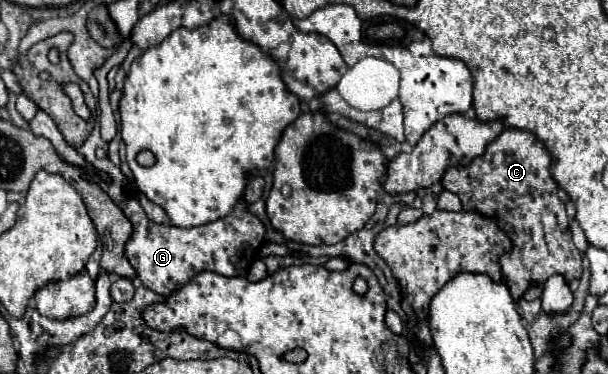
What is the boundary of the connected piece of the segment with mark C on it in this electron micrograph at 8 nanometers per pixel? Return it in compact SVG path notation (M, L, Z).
M505 128L483 156L463 168L449 168L441 180L445 190L461 198L463 210L493 214L511 238L513 250L499 258L499 266L513 300L521 300L529 286L543 286L555 274L561 274L567 282L581 278L583 254L571 242L565 202L549 168L551 154L533 132Z

